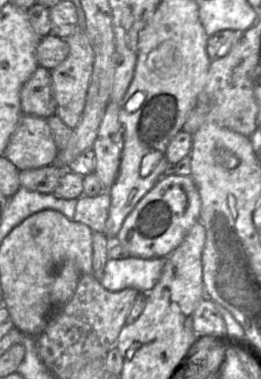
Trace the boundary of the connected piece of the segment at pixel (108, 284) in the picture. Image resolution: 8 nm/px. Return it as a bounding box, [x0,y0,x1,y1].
[100,257,165,293]

